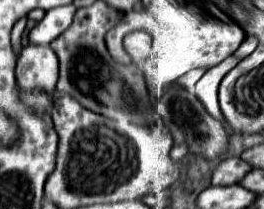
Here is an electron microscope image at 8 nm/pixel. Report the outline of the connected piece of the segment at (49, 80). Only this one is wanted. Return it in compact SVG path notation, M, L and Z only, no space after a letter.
M26 45L20 53L18 65L16 65L16 83L24 91L44 91L44 93L54 93L58 81L58 57L48 45Z

